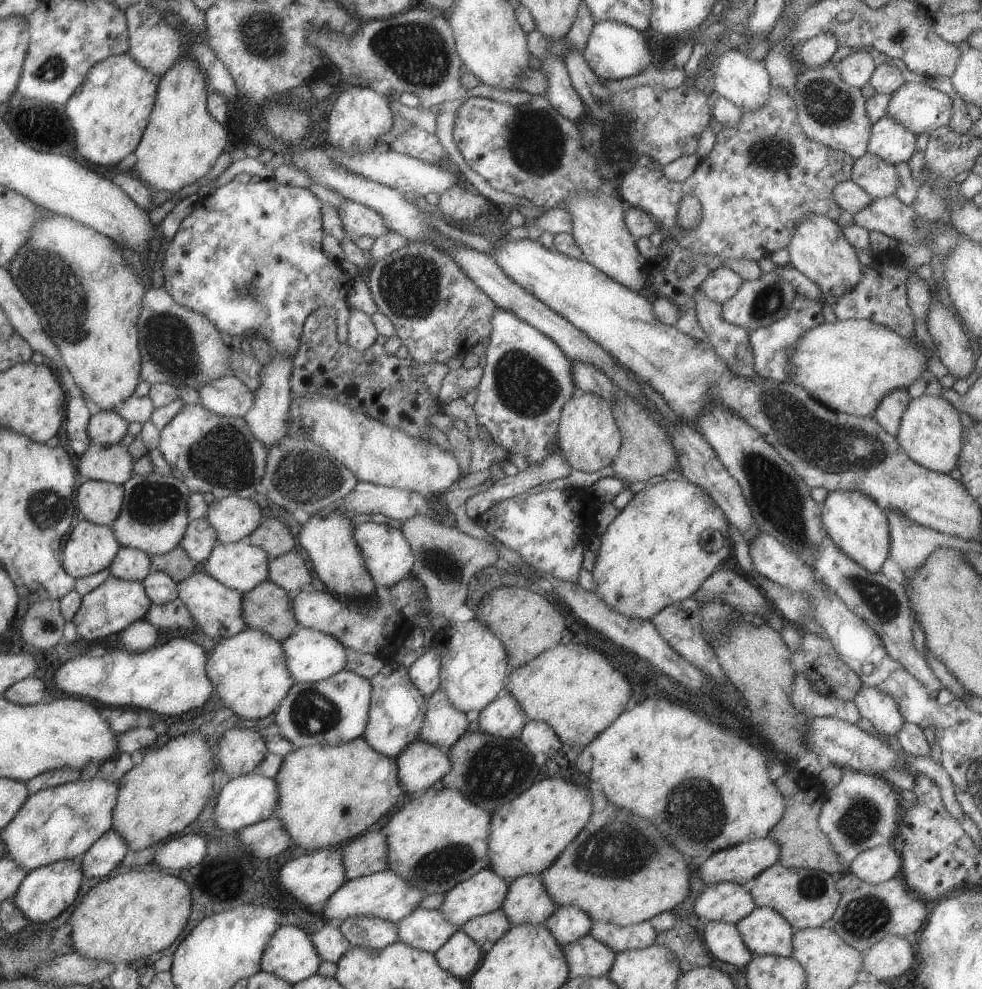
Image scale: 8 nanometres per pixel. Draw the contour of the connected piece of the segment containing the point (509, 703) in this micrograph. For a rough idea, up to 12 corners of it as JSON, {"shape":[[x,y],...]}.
{"shape":[[506,690],[479,712],[479,728],[518,739],[529,718]]}

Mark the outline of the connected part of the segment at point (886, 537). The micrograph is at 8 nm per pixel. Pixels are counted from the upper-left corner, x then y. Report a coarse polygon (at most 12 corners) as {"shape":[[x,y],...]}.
{"shape":[[858,491],[820,504],[828,536],[880,573],[890,556],[887,514]]}

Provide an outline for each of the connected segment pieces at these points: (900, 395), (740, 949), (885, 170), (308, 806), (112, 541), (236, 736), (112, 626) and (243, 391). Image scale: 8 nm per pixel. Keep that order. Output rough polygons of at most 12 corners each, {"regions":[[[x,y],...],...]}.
{"regions":[[[898,389],[886,395],[873,417],[896,437],[912,398]],[[705,921],[701,936],[718,961],[753,959],[734,923]],[[868,151],[851,180],[874,199],[896,196],[895,165]],[[364,737],[297,748],[275,816],[306,850],[341,847],[404,793]],[[82,518],[61,565],[72,578],[108,568],[120,547],[109,525]],[[234,727],[218,743],[230,779],[255,772],[269,750],[258,730]],[[110,576],[73,621],[94,642],[145,619],[142,582]],[[234,374],[198,390],[212,412],[244,419],[255,392]]]}

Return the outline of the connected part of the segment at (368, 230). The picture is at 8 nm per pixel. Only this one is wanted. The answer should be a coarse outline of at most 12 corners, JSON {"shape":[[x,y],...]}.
{"shape":[[356,201],[338,209],[347,236],[389,232],[382,214]]}

